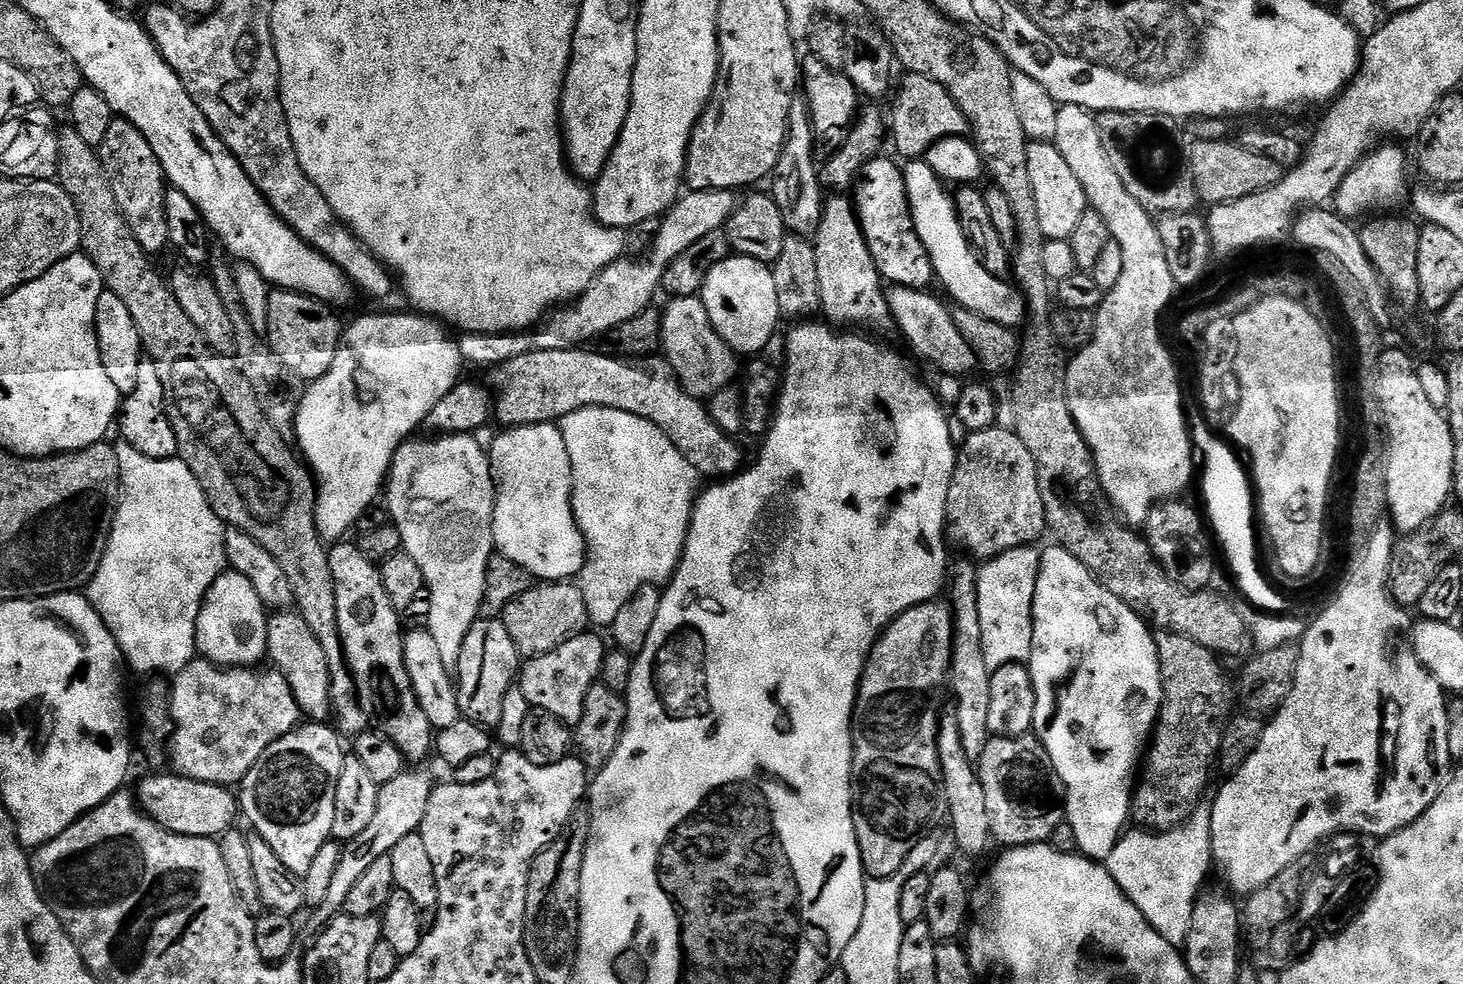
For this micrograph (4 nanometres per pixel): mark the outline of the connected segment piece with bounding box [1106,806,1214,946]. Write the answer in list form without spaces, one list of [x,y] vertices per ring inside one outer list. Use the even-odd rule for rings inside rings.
[[[1201,806],[1190,819],[1168,832],[1128,830],[1109,854],[1106,867],[1117,887],[1144,915],[1146,922],[1166,942],[1183,945],[1188,937],[1188,918],[1192,915],[1200,887],[1213,867],[1211,807]]]

